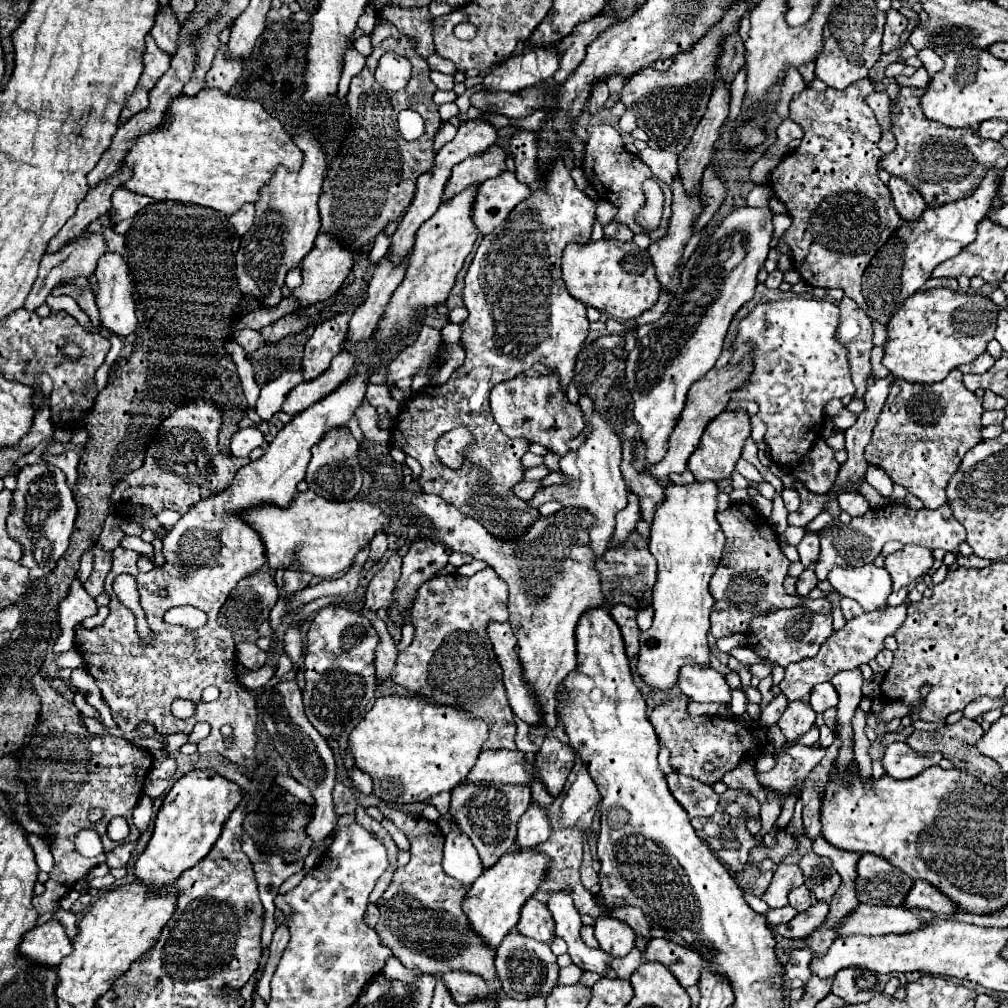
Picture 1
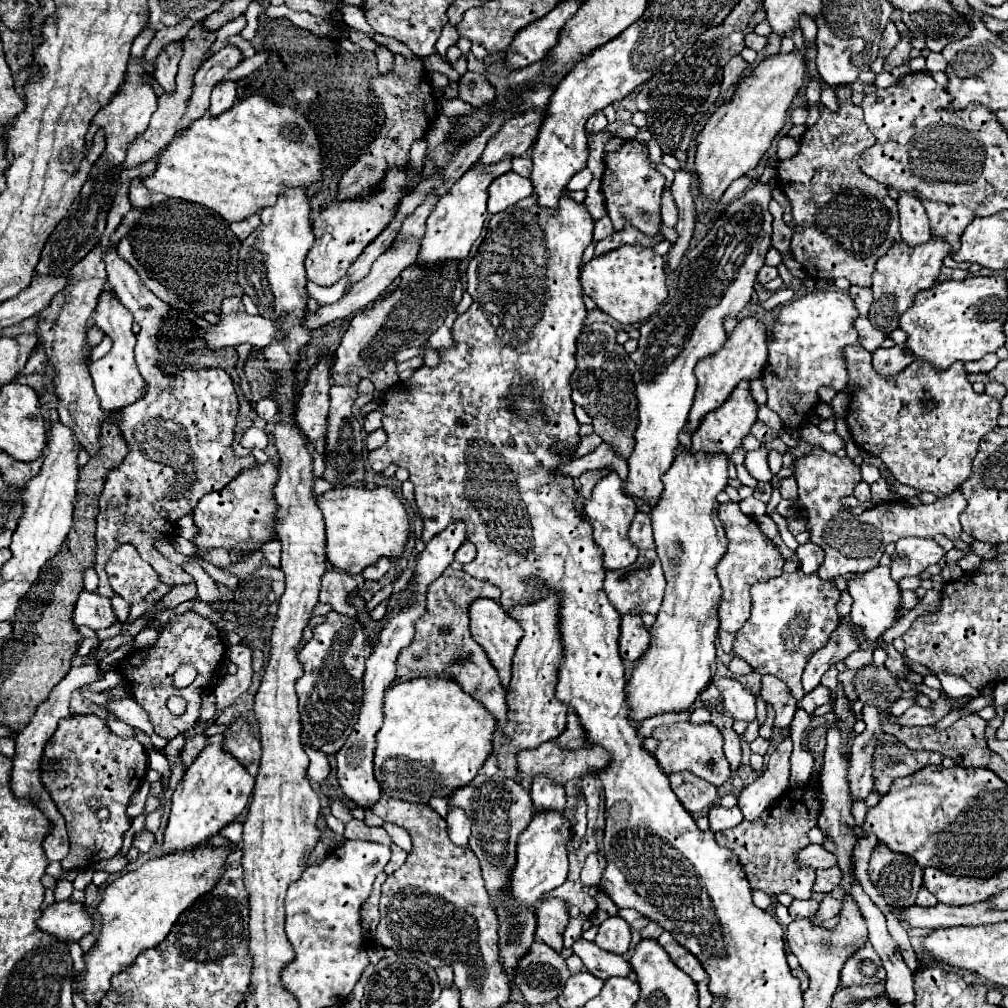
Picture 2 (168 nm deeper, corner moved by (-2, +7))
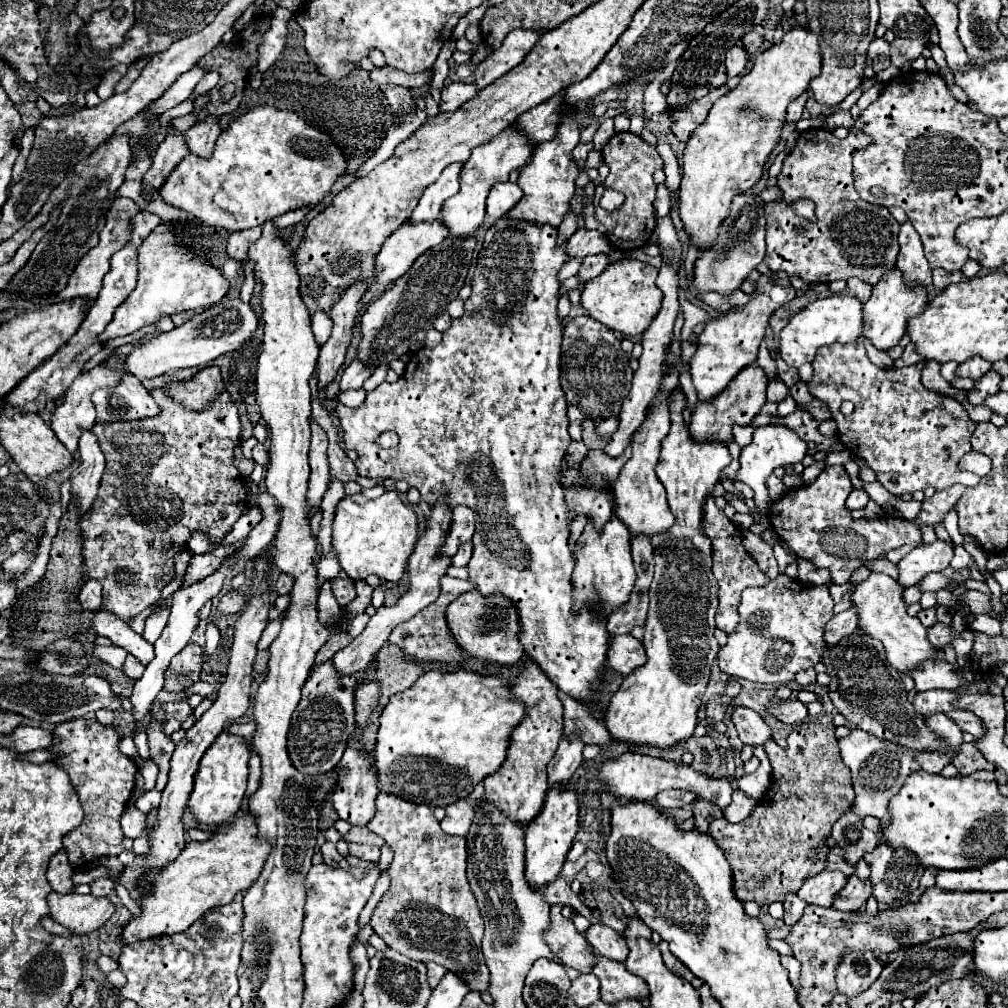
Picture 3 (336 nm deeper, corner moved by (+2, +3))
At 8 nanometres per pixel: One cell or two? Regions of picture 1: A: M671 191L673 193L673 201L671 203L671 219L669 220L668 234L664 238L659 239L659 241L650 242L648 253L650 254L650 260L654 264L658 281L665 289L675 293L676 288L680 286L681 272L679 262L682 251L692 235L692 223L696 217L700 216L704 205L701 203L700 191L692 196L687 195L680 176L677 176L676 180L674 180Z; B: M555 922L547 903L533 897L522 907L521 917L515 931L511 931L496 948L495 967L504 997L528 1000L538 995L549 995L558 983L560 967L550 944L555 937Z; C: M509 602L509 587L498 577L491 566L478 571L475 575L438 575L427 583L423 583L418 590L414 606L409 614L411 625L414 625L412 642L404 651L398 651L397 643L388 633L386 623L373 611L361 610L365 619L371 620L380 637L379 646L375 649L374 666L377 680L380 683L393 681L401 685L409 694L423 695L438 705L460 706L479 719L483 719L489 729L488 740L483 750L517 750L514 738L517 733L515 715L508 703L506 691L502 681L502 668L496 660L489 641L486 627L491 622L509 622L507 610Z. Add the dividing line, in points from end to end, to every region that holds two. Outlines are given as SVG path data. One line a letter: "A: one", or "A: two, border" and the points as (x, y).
A: one
B: two, border (515, 931), (535, 940), (540, 940), (549, 946)
C: two, border (399, 652), (390, 671), (390, 680)

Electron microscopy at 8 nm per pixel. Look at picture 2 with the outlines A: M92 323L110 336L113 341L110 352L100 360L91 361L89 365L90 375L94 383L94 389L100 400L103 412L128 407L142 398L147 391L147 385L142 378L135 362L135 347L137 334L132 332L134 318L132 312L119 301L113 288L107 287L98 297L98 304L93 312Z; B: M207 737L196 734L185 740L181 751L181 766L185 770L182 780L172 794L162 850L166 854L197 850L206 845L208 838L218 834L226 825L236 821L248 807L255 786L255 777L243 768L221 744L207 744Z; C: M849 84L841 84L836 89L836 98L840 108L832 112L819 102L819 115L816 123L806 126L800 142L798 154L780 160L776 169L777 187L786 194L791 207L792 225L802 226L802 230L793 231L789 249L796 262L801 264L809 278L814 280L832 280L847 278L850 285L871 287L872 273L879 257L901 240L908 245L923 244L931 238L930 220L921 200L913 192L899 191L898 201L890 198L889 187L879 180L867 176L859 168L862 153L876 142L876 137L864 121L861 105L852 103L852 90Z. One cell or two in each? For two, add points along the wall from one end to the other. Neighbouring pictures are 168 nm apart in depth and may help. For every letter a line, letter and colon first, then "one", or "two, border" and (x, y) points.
A: one
B: two, border (207, 744), (196, 757), (184, 769)
C: two, border (897, 202), (898, 229), (901, 239)

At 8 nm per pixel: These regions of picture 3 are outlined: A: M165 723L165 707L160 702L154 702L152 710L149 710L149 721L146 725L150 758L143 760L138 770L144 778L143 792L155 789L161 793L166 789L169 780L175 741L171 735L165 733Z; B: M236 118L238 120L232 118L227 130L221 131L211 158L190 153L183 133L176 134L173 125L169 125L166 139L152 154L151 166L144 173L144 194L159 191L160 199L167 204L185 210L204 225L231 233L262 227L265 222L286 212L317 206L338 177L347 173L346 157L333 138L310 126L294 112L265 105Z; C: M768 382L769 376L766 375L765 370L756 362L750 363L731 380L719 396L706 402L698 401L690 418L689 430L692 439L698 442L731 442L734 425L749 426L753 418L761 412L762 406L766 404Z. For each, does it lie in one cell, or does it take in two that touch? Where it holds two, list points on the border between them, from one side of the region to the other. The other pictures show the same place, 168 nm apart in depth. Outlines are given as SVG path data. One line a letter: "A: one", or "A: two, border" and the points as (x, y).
A: two, border (150, 757), (158, 770), (154, 782), (155, 788)
B: two, border (189, 153), (167, 176), (158, 190)
C: one

